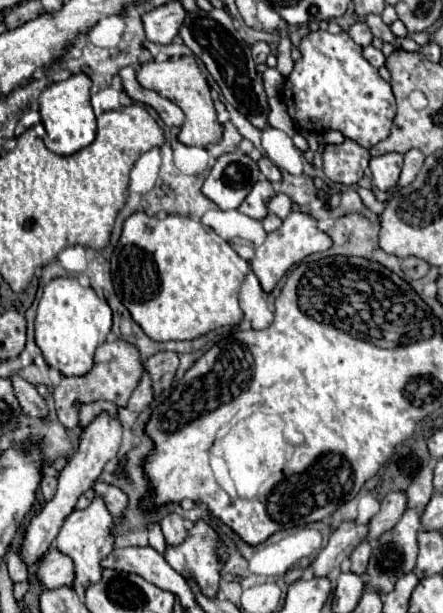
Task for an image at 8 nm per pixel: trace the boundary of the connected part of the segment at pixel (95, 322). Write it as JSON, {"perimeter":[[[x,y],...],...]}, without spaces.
{"perimeter":[[[56,277],[42,293],[36,315],[36,345],[46,363],[66,377],[84,375],[92,367],[94,351],[106,341],[112,329],[112,309],[92,287],[82,287],[76,277]]]}

